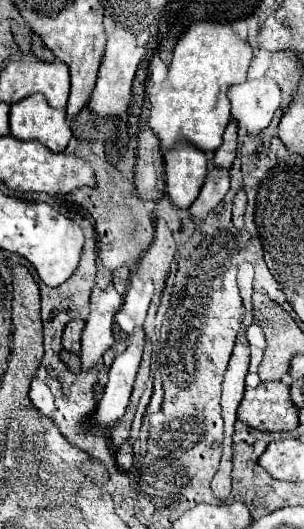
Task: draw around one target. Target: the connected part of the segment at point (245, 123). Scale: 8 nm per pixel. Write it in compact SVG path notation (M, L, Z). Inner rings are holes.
M249 79L241 85L233 85L227 91L231 101L231 117L249 135L261 133L273 119L281 103L281 91L275 81Z

